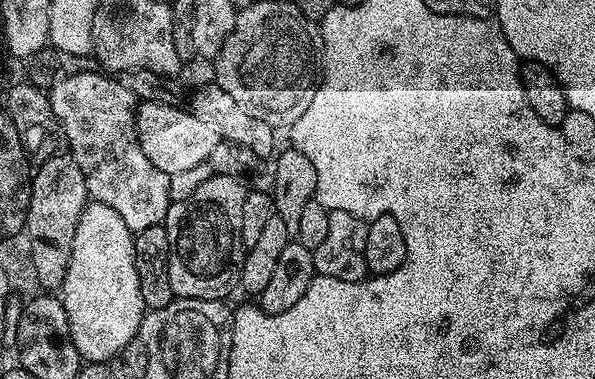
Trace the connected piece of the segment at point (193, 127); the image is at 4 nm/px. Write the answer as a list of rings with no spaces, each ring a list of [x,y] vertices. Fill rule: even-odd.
[[[144,103],[136,107],[136,126],[140,149],[144,149],[144,157],[156,165],[156,169],[165,175],[172,176],[181,170],[195,168],[200,162],[209,160],[212,149],[219,143],[215,126],[208,121],[200,121],[194,112],[183,109],[173,103]]]

